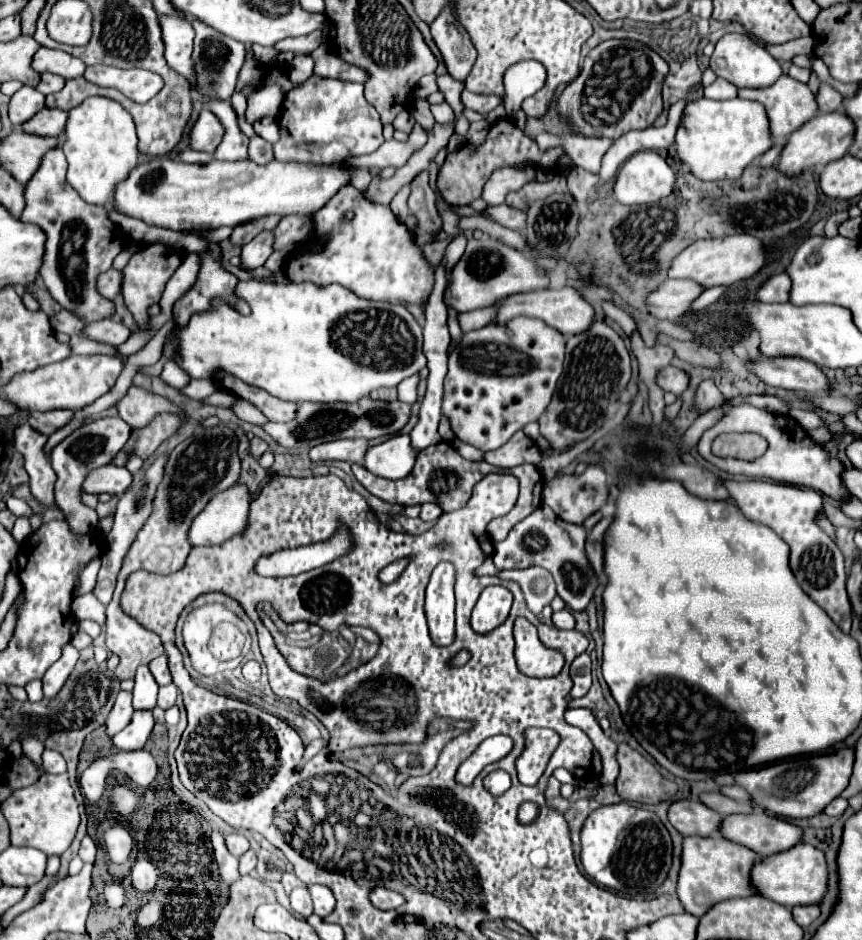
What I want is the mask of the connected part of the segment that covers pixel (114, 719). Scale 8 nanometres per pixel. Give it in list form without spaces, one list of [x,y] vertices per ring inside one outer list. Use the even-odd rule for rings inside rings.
[[[119,691],[117,695],[117,701],[109,713],[109,719],[107,719],[107,735],[113,737],[115,733],[119,733],[121,729],[125,729],[131,721],[131,715],[133,715],[133,705],[131,705],[131,693],[127,691]]]

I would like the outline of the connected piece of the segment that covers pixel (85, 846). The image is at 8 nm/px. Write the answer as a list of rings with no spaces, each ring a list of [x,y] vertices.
[[[87,835],[87,837],[81,841],[79,857],[81,857],[85,863],[93,863],[93,861],[95,861],[95,853],[97,853],[97,847],[95,847],[93,839]]]

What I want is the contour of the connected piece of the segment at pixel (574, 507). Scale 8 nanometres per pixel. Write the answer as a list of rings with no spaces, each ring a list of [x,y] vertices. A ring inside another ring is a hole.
[[[589,465],[585,473],[559,473],[553,479],[547,479],[543,485],[543,503],[549,505],[563,521],[569,523],[583,523],[589,515],[599,511],[609,501],[609,483],[605,469],[601,465]]]

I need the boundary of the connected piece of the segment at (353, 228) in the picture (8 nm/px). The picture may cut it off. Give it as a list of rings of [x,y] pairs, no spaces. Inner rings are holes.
[[[353,185],[335,193],[335,197],[313,215],[315,235],[329,233],[331,239],[319,251],[297,251],[291,255],[287,275],[291,281],[311,281],[315,285],[339,283],[363,299],[379,299],[389,303],[421,305],[433,289],[435,269],[423,259],[411,231],[397,221],[387,205],[367,201]],[[345,211],[353,211],[353,219],[345,219]]]

